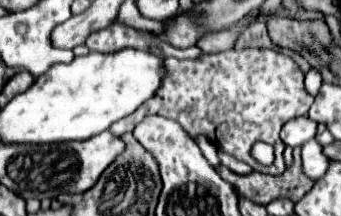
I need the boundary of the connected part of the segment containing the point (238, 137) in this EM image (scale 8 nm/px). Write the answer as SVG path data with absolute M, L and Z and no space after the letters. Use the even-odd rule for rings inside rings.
M226 50L218 54L202 54L196 60L166 58L166 78L156 98L146 102L134 114L114 122L110 130L118 136L132 132L142 118L156 114L176 120L190 138L206 136L218 150L246 162L256 172L282 174L284 142L280 140L282 126L298 116L306 116L314 98L304 88L304 74L298 64L276 50ZM266 142L274 146L274 164L262 166L252 158L252 146Z

